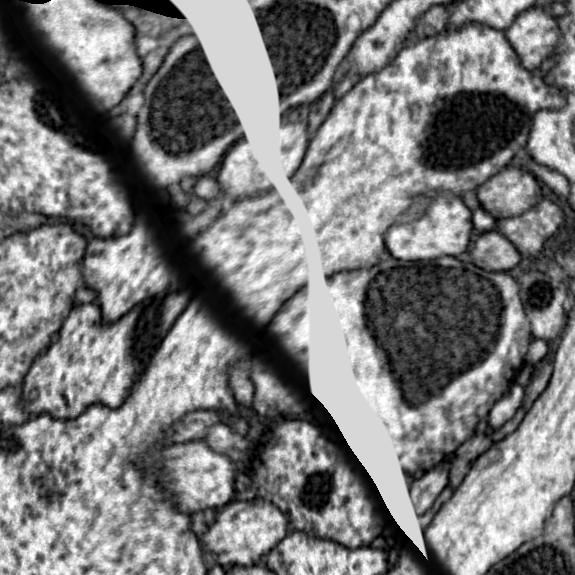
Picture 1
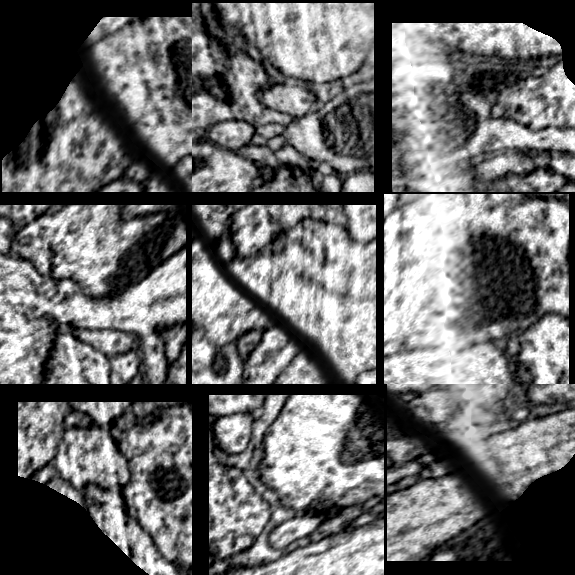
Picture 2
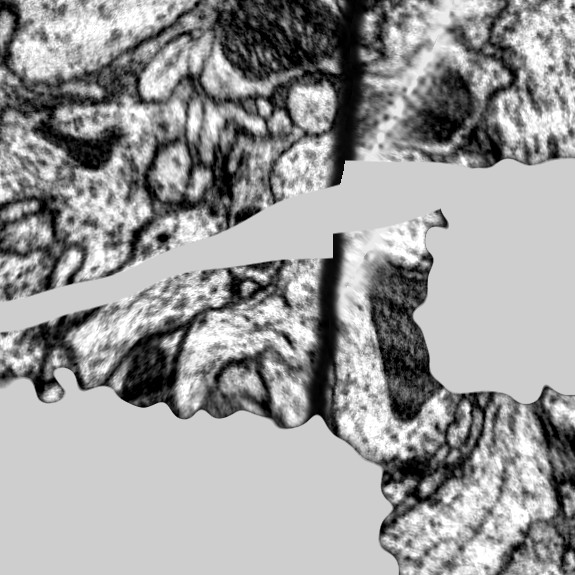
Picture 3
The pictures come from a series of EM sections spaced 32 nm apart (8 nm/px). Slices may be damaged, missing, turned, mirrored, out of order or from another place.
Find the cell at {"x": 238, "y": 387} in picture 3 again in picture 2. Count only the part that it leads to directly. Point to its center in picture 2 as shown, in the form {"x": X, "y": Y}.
{"x": 175, "y": 340}

